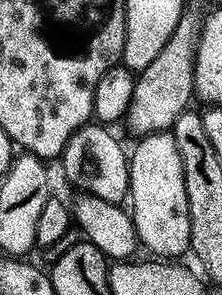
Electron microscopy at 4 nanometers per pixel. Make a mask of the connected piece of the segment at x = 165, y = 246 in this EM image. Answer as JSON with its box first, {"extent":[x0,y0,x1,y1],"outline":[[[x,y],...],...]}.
{"extent":[128,131,190,257],"outline":[[[158,131],[155,135],[143,135],[137,140],[138,143],[128,155],[128,162],[130,165],[130,189],[128,192],[128,210],[134,221],[134,232],[138,235],[138,242],[144,248],[147,247],[151,251],[151,256],[154,257],[178,257],[182,250],[186,251],[190,246],[190,231],[189,231],[189,207],[188,207],[188,196],[185,192],[184,185],[184,169],[181,167],[180,154],[178,154],[176,149],[176,141],[170,133],[164,131]]]}

